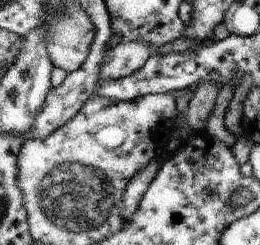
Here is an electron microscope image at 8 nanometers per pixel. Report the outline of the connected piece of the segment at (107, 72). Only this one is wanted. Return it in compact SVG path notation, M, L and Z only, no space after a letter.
M146 41L120 42L109 48L104 57L103 67L100 67L100 85L106 79L122 79L135 74L146 65L154 51L154 47Z

